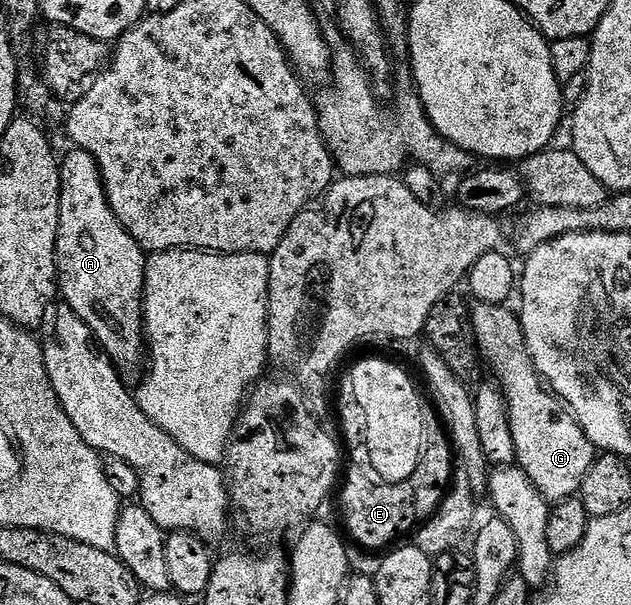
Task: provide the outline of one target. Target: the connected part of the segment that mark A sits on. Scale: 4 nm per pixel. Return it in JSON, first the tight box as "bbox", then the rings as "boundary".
{"bbox":[54,149,146,371],"boundary":[[[71,149],[71,154],[61,159],[60,169],[62,172],[62,191],[60,192],[60,220],[58,221],[58,246],[54,249],[54,260],[58,263],[58,288],[65,305],[74,312],[75,318],[83,322],[90,329],[91,335],[96,339],[97,345],[101,347],[107,358],[118,367],[119,371],[134,370],[138,366],[138,361],[144,358],[144,319],[142,317],[142,300],[146,288],[146,259],[138,242],[121,226],[116,220],[116,216],[110,210],[110,205],[106,199],[106,189],[102,187],[102,174],[98,171],[98,165],[91,154],[83,150]]]}

